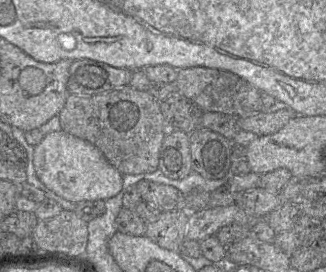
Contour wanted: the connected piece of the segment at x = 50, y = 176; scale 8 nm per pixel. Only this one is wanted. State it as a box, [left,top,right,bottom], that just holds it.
[33,130,123,203]

